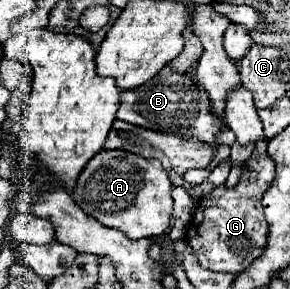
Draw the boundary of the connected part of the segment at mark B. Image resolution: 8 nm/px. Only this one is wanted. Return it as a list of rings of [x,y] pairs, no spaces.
[[[168,65],[138,89],[122,91],[122,101],[116,117],[144,129],[176,133],[184,139],[198,139],[200,143],[208,145],[216,145],[216,137],[224,129],[224,121],[210,115],[210,99],[206,91],[202,91],[202,87],[198,87],[198,83],[188,73],[178,73]]]

